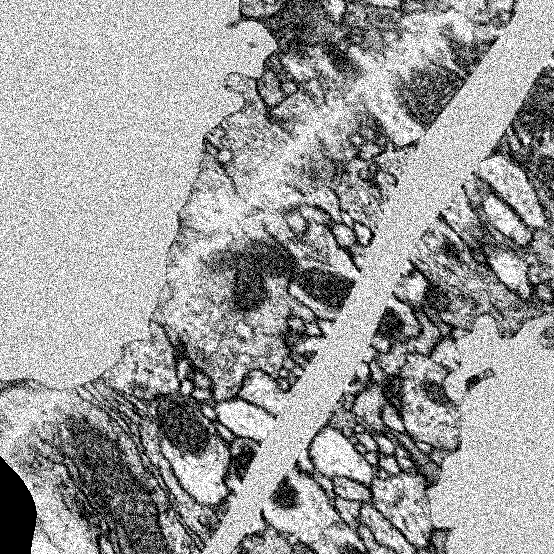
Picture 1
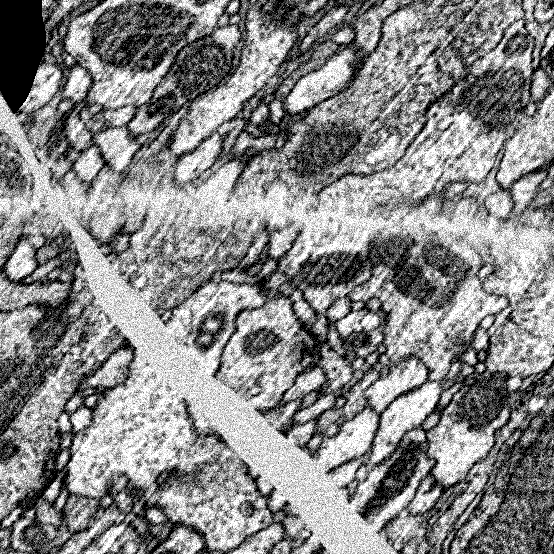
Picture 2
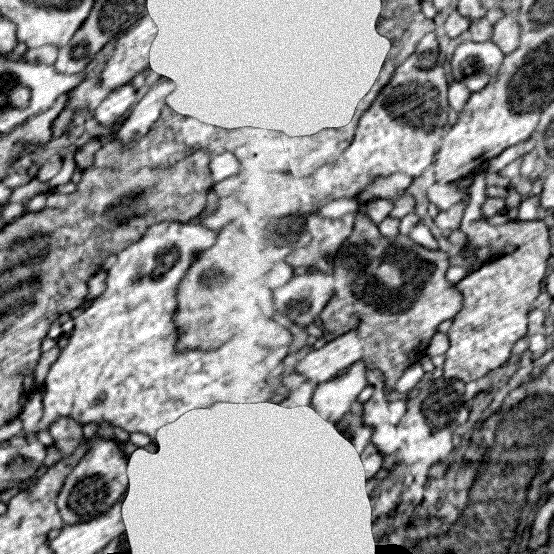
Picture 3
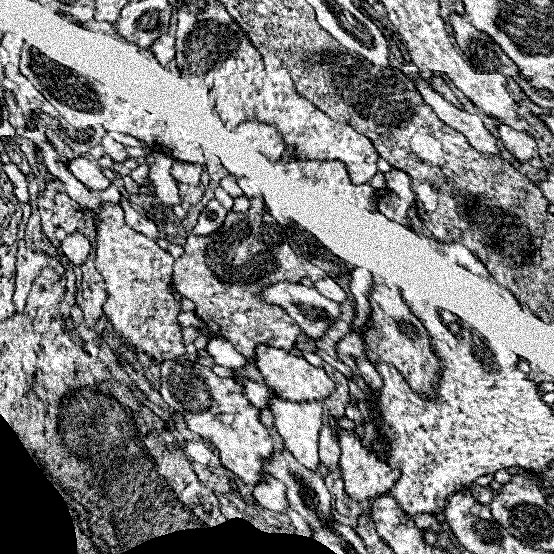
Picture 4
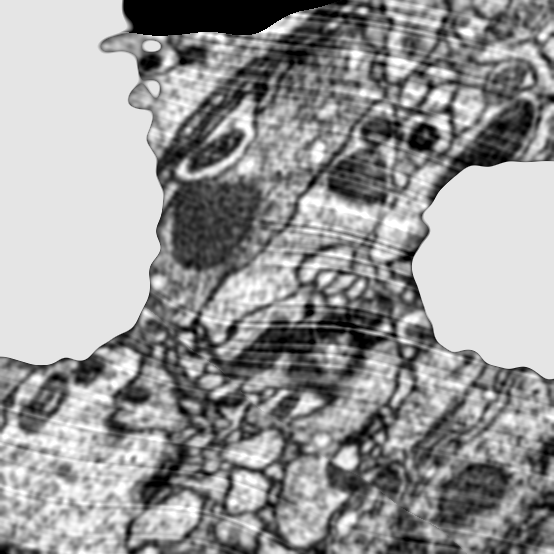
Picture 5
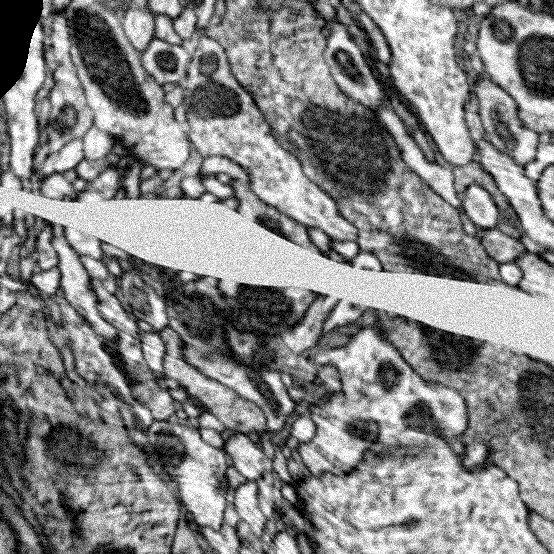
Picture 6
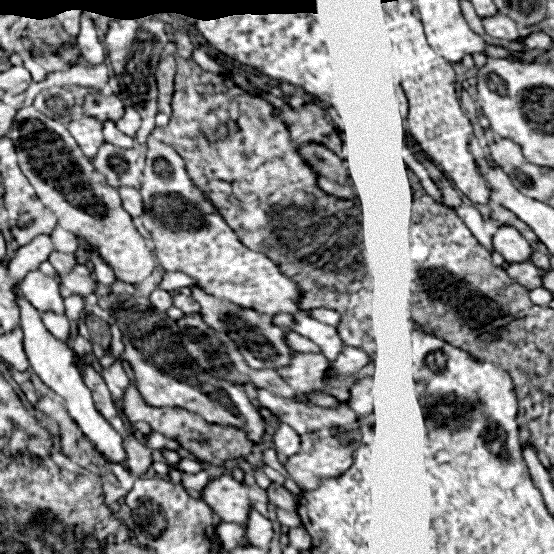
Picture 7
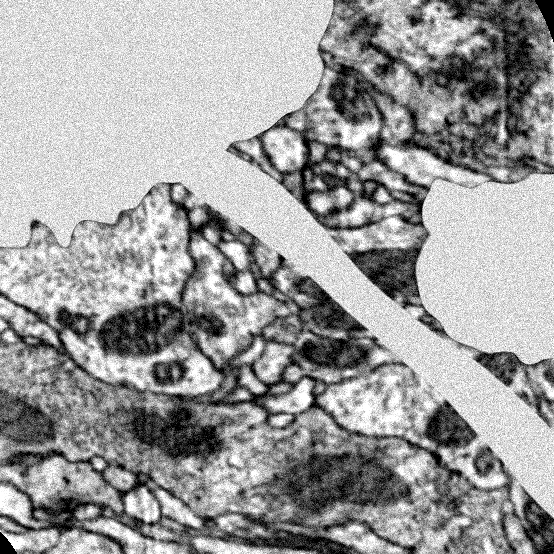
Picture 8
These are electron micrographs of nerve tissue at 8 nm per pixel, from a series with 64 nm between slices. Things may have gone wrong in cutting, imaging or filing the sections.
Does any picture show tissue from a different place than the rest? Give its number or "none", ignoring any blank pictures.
none

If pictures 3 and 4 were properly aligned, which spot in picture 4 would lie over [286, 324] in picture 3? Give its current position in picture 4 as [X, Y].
[338, 336]

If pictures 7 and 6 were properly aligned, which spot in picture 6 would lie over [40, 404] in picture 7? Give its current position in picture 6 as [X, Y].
[65, 323]

